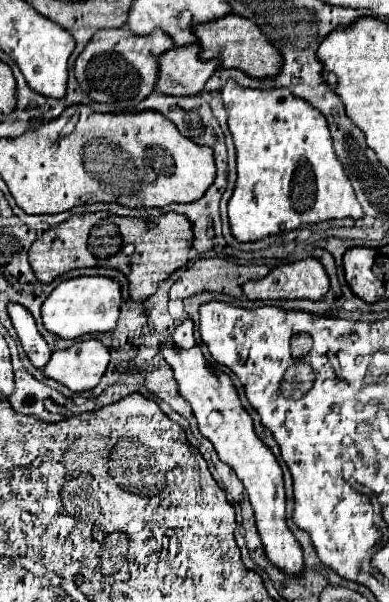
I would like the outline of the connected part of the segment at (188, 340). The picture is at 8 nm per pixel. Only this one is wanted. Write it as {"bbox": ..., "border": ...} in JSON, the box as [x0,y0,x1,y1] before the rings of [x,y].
{"bbox":[172,319,194,349],"border":[[[186,319],[180,327],[176,327],[176,331],[172,333],[172,343],[178,347],[178,349],[190,349],[194,347],[194,323],[190,319]]]}

